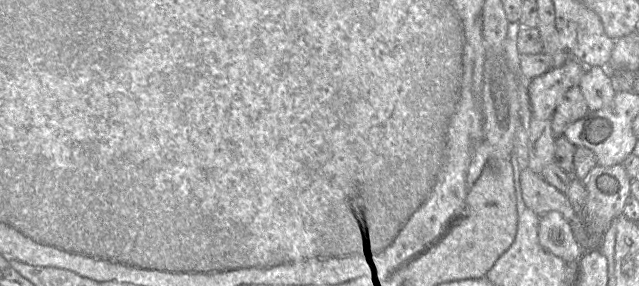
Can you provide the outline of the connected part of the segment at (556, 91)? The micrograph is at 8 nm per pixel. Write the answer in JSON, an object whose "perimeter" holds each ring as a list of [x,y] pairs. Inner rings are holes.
{"perimeter":[[[571,57],[561,67],[531,80],[528,93],[533,119],[551,119],[564,93],[573,86],[579,86],[587,68]]]}

